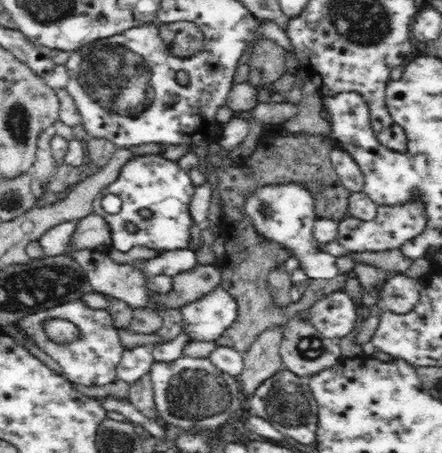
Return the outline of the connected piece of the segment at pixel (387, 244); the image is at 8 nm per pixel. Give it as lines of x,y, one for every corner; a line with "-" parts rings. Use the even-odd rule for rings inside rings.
408,203
405,205
381,206
377,209
375,218
361,220
347,216
338,222
337,242
347,252
381,252
400,249
407,241
413,240
424,231
426,225
426,212
421,203

